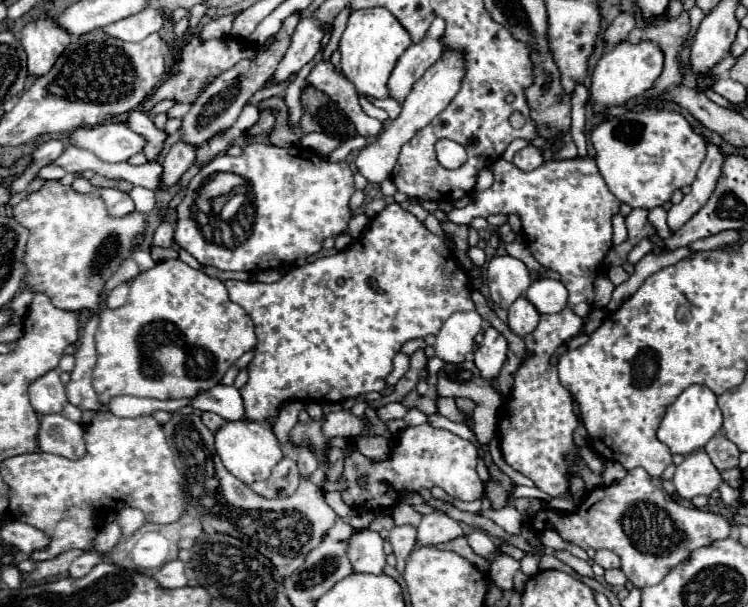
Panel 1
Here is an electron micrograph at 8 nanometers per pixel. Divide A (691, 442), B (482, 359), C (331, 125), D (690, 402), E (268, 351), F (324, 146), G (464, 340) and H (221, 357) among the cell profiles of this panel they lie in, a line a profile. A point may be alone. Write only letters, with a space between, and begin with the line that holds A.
A D
B
C
E
F
G
H

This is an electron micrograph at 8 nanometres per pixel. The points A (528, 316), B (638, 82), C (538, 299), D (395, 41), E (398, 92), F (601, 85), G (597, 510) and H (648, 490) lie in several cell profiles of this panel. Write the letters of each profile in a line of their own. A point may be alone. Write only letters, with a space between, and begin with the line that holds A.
A
B F
C
D
E
G H

